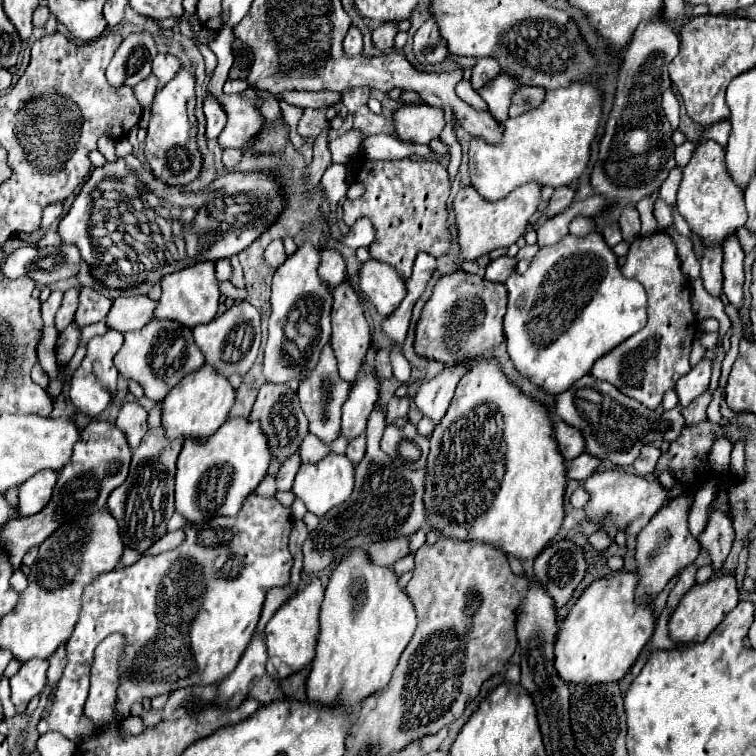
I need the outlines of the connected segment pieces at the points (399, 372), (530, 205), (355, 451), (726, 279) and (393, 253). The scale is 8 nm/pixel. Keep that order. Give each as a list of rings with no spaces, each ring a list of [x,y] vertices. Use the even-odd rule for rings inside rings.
[[[399,348],[391,354],[391,364],[393,364],[393,376],[395,376],[399,382],[407,382],[407,380],[409,380],[409,374],[411,374],[411,366],[409,366],[409,362],[403,358],[403,354],[399,352]]]
[[[531,182],[523,188],[517,188],[511,192],[511,196],[503,198],[501,202],[487,202],[479,192],[469,184],[465,186],[453,200],[453,210],[457,216],[457,228],[459,228],[459,246],[461,246],[461,258],[459,260],[477,260],[483,254],[489,254],[495,248],[509,248],[515,244],[527,228],[529,218],[539,210],[541,202],[541,184]]]
[[[361,434],[361,436],[357,436],[357,438],[353,438],[351,442],[349,442],[349,446],[347,446],[347,458],[353,462],[353,464],[357,464],[357,462],[361,462],[361,458],[365,456],[365,434]]]
[[[735,234],[727,236],[721,244],[723,250],[723,292],[729,302],[739,308],[743,304],[743,250]]]
[[[377,160],[361,162],[357,180],[365,184],[365,194],[355,200],[343,202],[343,222],[353,226],[359,218],[367,216],[375,226],[375,240],[369,252],[375,260],[387,262],[403,278],[411,276],[413,260],[419,252],[429,252],[435,258],[449,254],[451,234],[447,228],[447,206],[449,180],[447,170],[435,160]],[[363,212],[363,214],[357,214]]]

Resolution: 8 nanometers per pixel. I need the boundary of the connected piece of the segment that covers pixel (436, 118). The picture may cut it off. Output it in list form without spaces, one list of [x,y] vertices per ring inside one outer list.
[[[429,104],[401,106],[393,114],[393,120],[399,138],[411,144],[429,144],[431,140],[439,138],[445,128],[443,110]]]

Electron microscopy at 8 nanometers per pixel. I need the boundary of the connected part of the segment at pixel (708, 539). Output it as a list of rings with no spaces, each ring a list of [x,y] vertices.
[[[711,508],[707,524],[699,534],[699,544],[709,552],[715,570],[719,570],[721,564],[725,562],[731,550],[733,538],[735,538],[735,530],[733,530],[731,518],[719,508]]]

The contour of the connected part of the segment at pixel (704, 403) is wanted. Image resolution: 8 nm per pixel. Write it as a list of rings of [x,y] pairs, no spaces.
[[[705,392],[705,396],[699,396],[695,402],[691,402],[689,406],[683,408],[683,418],[685,418],[685,424],[687,426],[697,426],[697,424],[703,424],[707,420],[705,416],[705,410],[711,402],[711,396],[709,392]]]

